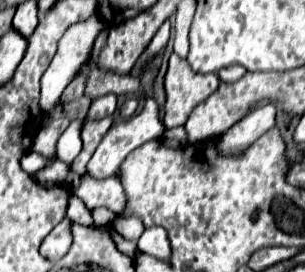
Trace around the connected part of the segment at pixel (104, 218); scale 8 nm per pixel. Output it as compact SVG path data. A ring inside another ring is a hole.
M105 207L95 209L91 215L93 215L93 223L95 225L109 225L115 219L115 213L109 211L109 209L105 209Z

